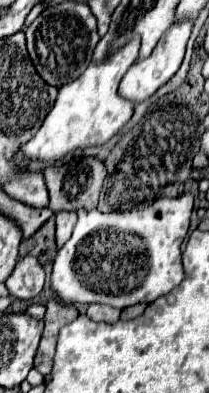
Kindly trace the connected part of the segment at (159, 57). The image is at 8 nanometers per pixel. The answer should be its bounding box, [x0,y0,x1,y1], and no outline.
[119,22,193,104]

